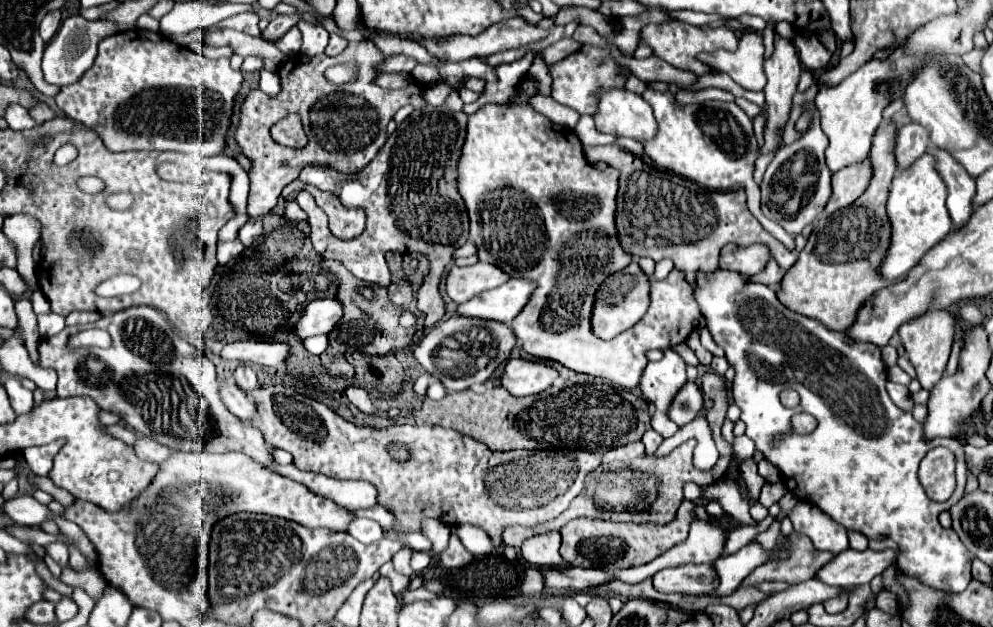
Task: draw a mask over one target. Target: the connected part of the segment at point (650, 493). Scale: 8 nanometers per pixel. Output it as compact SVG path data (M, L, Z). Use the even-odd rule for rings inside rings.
M707 370L701 376L701 390L705 394L715 394L715 406L707 412L707 422L711 426L711 436L715 440L715 446L719 450L719 460L711 470L699 470L693 466L693 452L691 446L697 444L697 440L687 440L681 446L677 446L669 456L653 460L651 456L643 456L633 460L629 466L621 470L611 470L609 474L609 488L607 488L607 472L601 472L601 466L589 474L585 480L583 492L571 502L569 512L565 512L561 518L545 524L545 530L559 530L563 524L567 524L573 518L579 516L593 516L593 518L605 518L605 520L625 520L625 522L653 522L665 525L671 522L683 500L683 482L695 482L695 484L713 484L717 478L721 478L731 462L731 444L723 438L721 426L725 420L725 412L729 406L729 394L727 394L727 384L723 376L715 374L713 370ZM605 474L605 476L601 476Z

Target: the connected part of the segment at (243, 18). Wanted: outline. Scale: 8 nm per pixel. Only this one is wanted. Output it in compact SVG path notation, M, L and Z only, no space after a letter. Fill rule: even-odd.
M243 12L243 14L221 20L217 24L217 28L233 28L233 30L245 32L249 36L261 36L261 30L259 30L257 22L259 22L259 16L255 12Z

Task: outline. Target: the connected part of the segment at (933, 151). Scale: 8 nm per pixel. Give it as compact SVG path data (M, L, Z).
M929 146L927 152L935 158L935 168L949 190L947 210L953 218L953 224L955 228L961 228L969 220L969 214L973 210L971 198L975 194L975 180L967 174L967 170L957 160L953 160L953 156L949 156L947 150Z

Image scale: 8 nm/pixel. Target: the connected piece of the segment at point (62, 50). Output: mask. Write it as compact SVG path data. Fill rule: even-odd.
M71 16L71 18L67 18L61 24L59 32L45 46L41 62L45 80L49 84L57 84L57 86L65 86L65 84L77 82L81 78L81 74L93 66L95 56L97 56L97 44L103 38L107 38L107 36L111 36L115 32L117 32L117 26L113 26L113 22L103 22L103 20L89 22L83 16Z

